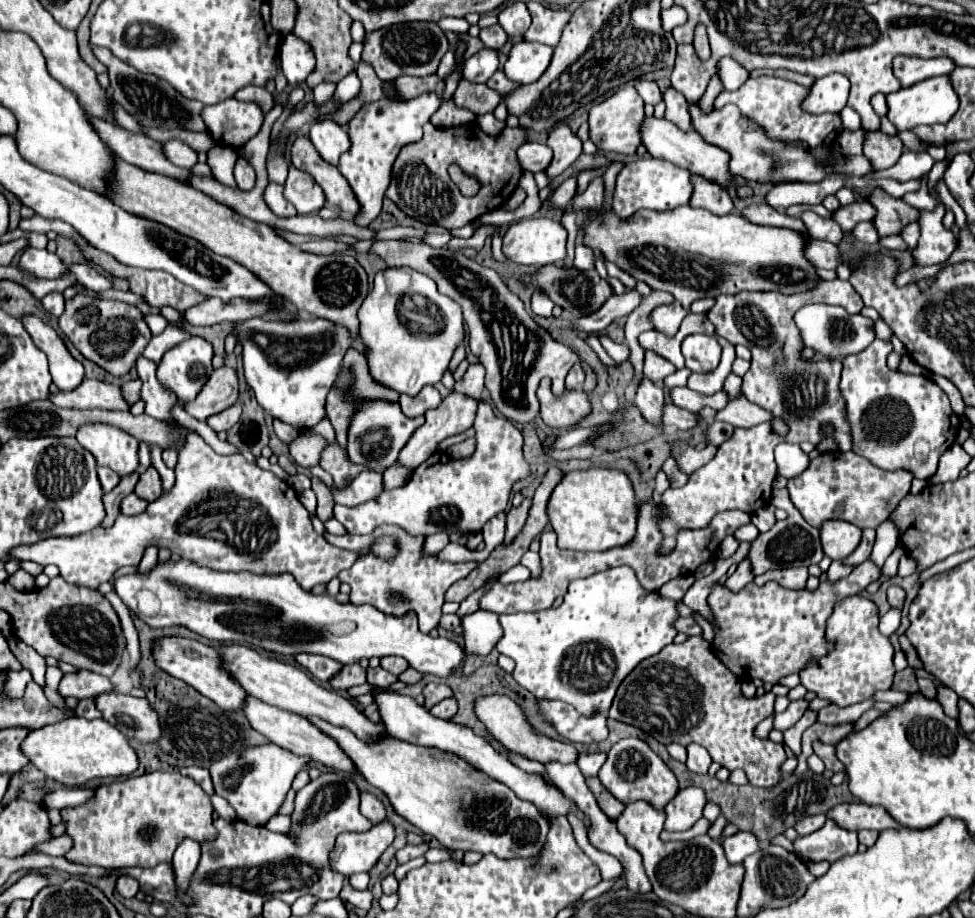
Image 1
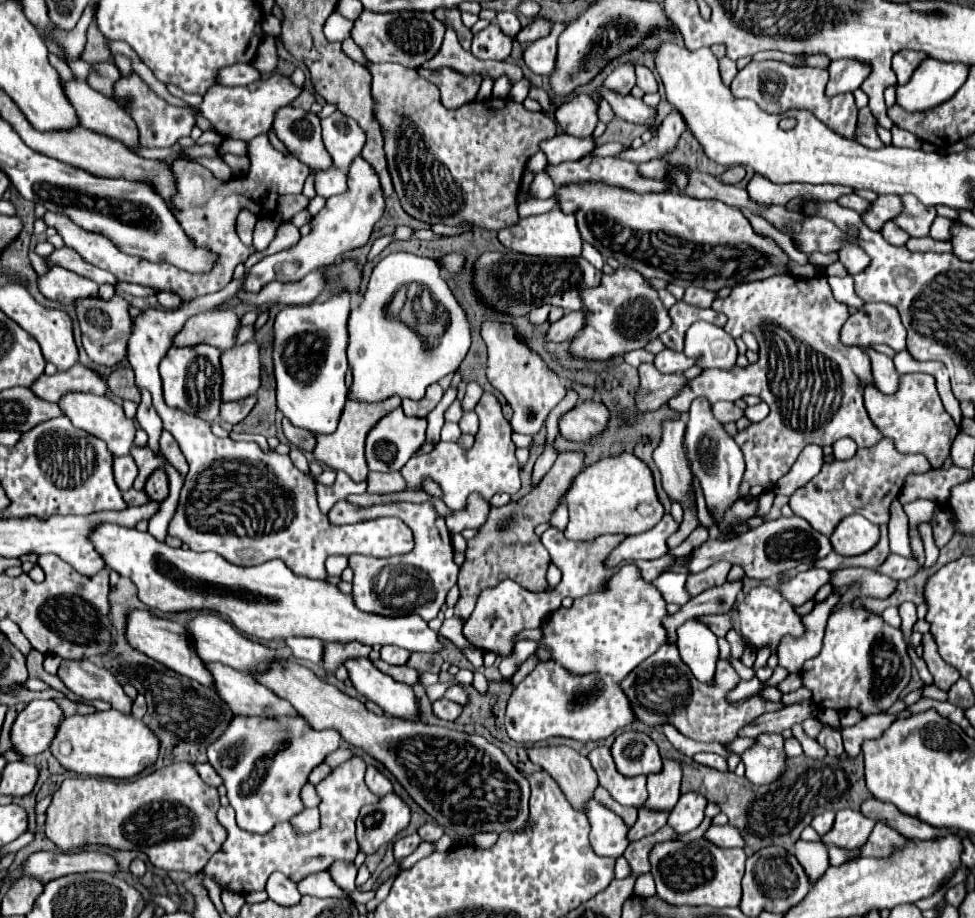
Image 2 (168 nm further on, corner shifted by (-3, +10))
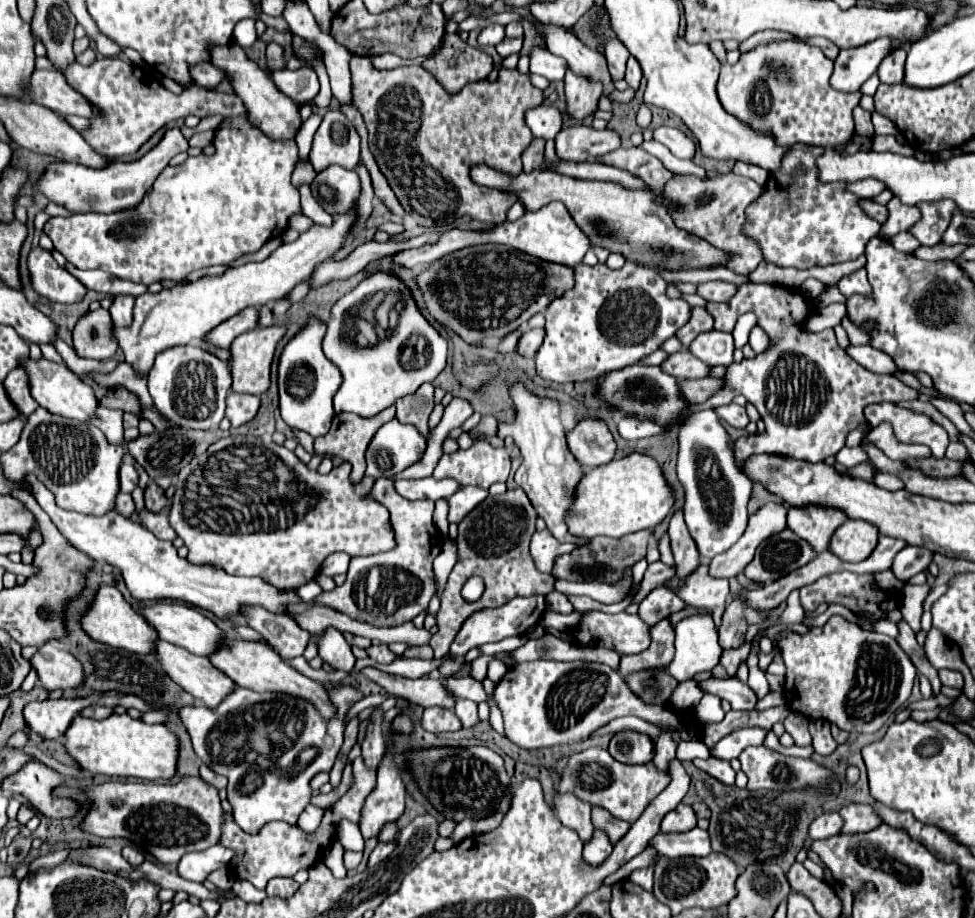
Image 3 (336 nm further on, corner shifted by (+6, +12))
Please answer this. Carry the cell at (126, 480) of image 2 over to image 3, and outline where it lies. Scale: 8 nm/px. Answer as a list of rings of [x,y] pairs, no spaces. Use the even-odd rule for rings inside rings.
[[[124,464],[120,472],[120,490],[126,494],[132,494],[134,488],[138,486],[138,472],[132,464]]]

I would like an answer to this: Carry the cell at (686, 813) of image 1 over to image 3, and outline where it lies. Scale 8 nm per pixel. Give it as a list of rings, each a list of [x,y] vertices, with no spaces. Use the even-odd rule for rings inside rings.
[[[680,804],[662,820],[662,832],[686,832],[692,828],[696,828],[696,814],[688,804]]]

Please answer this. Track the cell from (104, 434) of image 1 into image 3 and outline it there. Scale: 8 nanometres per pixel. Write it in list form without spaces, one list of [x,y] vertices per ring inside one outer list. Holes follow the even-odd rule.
[[[24,358],[22,364],[18,364],[22,370],[26,370],[28,374],[28,384],[30,384],[30,394],[34,396],[34,400],[46,408],[50,414],[58,414],[70,420],[84,420],[90,422],[90,418],[96,412],[98,400],[94,398],[92,388],[82,382],[82,378],[78,378],[74,372],[68,370],[66,364],[56,364],[50,362],[46,358],[40,360],[32,360],[32,358]]]

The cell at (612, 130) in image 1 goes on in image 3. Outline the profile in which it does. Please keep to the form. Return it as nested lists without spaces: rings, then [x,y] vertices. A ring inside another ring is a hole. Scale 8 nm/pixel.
[[[612,38],[606,42],[606,60],[608,60],[608,72],[614,80],[622,80],[624,78],[624,70],[626,70],[626,60],[628,60],[628,50],[626,46]]]

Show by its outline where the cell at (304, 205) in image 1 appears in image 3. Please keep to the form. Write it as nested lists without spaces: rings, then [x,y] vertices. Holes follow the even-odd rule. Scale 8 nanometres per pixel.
[[[330,166],[324,172],[318,172],[318,176],[312,182],[312,196],[320,202],[320,206],[328,212],[328,214],[346,214],[354,208],[354,204],[360,198],[360,178],[354,170],[346,170],[342,166]],[[326,184],[334,190],[334,200],[326,202],[318,188]]]

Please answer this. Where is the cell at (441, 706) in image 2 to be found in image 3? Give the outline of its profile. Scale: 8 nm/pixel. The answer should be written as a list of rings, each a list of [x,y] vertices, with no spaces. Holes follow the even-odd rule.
[[[426,708],[422,714],[422,728],[434,734],[456,732],[462,728],[458,716],[446,708]]]

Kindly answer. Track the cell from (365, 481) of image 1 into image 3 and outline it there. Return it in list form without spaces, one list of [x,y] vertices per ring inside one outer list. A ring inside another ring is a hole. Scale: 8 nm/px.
[[[432,476],[420,478],[420,480],[396,480],[396,490],[400,496],[406,500],[440,500],[440,498],[450,498],[454,492],[460,490],[460,484],[452,478],[436,480]]]

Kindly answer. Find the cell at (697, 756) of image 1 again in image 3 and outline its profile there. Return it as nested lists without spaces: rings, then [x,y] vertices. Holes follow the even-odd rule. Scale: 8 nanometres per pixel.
[[[706,758],[706,760],[694,760],[694,764],[704,770],[706,774],[710,774],[712,778],[720,780],[722,784],[734,784],[736,772],[732,770],[730,762],[726,760],[714,760],[714,758]]]

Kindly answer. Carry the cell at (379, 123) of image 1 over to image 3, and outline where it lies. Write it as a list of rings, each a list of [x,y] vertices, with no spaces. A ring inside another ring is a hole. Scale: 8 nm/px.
[[[356,210],[350,212],[350,216],[334,216],[334,224],[330,228],[316,224],[312,230],[300,234],[296,242],[284,244],[274,250],[264,262],[248,262],[238,268],[228,268],[220,276],[204,276],[186,286],[164,288],[158,294],[146,292],[138,296],[134,304],[132,324],[128,328],[114,326],[114,338],[122,348],[126,362],[148,374],[158,352],[202,340],[202,336],[214,330],[218,324],[236,316],[248,306],[264,306],[268,302],[282,300],[296,284],[300,284],[314,272],[314,266],[330,260],[346,244],[356,216]]]

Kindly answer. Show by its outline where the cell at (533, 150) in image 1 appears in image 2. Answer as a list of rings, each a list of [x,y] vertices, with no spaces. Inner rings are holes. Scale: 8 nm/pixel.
[[[557,134],[539,144],[539,150],[547,156],[549,164],[561,164],[565,160],[579,160],[595,148],[593,138],[575,138],[569,134]]]

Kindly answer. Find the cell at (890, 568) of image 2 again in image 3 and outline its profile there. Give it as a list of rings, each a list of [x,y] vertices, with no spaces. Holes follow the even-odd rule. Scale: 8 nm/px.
[[[908,546],[906,550],[898,552],[898,556],[894,558],[892,572],[896,574],[896,578],[898,578],[898,580],[906,582],[906,580],[910,580],[914,574],[924,572],[924,570],[930,566],[932,556],[934,556],[934,552],[932,552],[932,550],[928,550],[928,548]]]

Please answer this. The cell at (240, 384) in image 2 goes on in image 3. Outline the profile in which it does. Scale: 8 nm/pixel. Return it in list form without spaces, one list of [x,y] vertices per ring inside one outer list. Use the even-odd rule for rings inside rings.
[[[258,326],[242,336],[238,336],[230,348],[232,352],[232,360],[230,360],[230,368],[232,368],[232,390],[234,392],[246,392],[246,394],[264,394],[270,388],[270,368],[272,368],[272,360],[274,360],[274,350],[276,344],[284,338],[286,334],[286,326]]]

